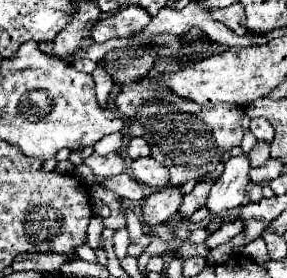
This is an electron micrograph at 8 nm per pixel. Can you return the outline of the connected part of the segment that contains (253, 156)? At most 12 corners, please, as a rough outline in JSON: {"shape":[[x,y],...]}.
{"shape":[[257,141],[249,165],[259,167],[269,159],[269,141]]}

